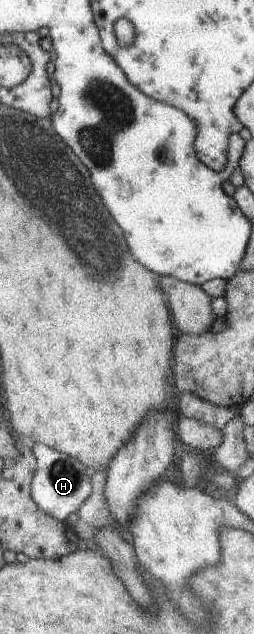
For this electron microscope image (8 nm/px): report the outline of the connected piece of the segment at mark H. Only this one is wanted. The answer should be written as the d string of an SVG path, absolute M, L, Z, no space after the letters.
M32 443L31 448L36 458L36 473L33 475L31 485L33 500L45 514L58 521L69 522L69 515L78 511L93 492L91 474L82 462L61 451L53 450L41 443Z

